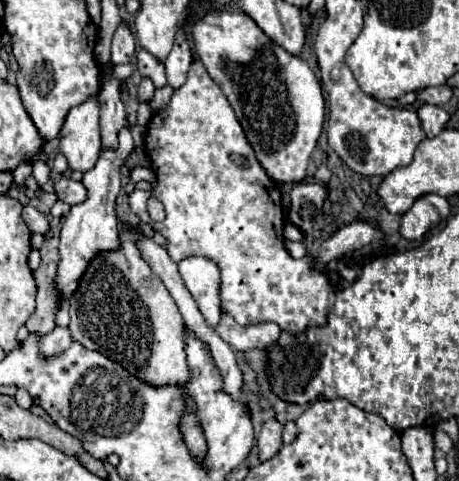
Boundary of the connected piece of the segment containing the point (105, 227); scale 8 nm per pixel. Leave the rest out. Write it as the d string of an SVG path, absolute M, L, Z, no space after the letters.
M121 129L119 133L119 147L115 151L101 151L101 157L97 159L95 167L83 173L83 185L89 191L87 201L73 205L71 213L63 219L61 225L61 237L59 237L59 265L57 265L57 275L53 279L57 287L57 303L59 307L71 299L73 291L79 287L81 275L85 273L89 261L97 257L97 253L103 251L115 251L121 249L121 239L119 239L119 225L117 225L117 215L115 215L115 199L121 189L121 165L127 159L127 155L133 151L133 137L129 129Z

